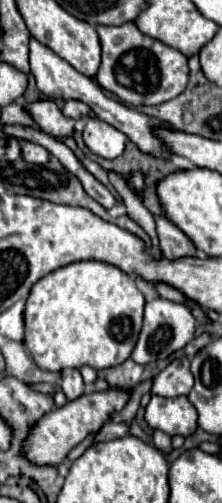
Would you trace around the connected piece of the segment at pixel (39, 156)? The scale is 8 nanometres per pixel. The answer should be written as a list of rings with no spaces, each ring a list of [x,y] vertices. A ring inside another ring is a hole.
[[[22,143],[22,159],[26,163],[34,163],[34,165],[44,165],[48,161],[50,153],[42,147],[42,145],[36,145],[36,143]]]

